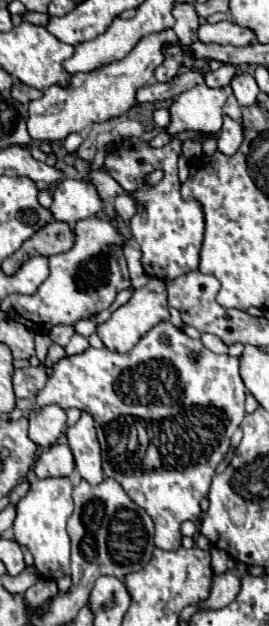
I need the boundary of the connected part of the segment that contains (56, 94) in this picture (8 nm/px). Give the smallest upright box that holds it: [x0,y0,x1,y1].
[27,30,177,140]

